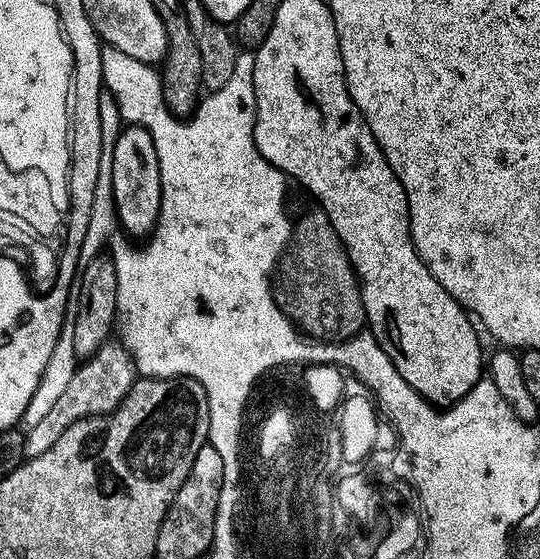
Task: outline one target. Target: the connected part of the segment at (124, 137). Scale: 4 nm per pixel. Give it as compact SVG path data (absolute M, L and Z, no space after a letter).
M126 127L116 142L113 162L113 194L120 227L137 238L146 239L157 229L162 208L159 154L143 128Z

